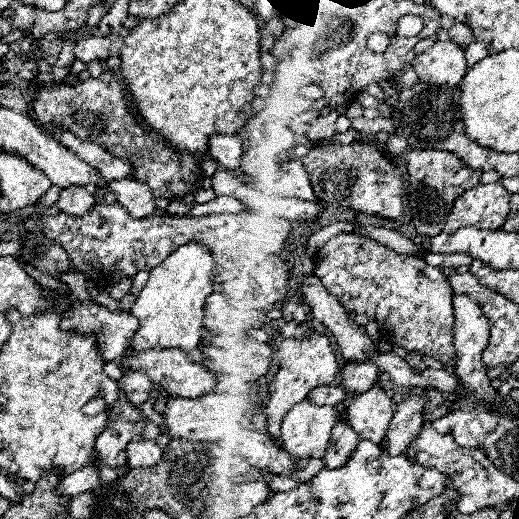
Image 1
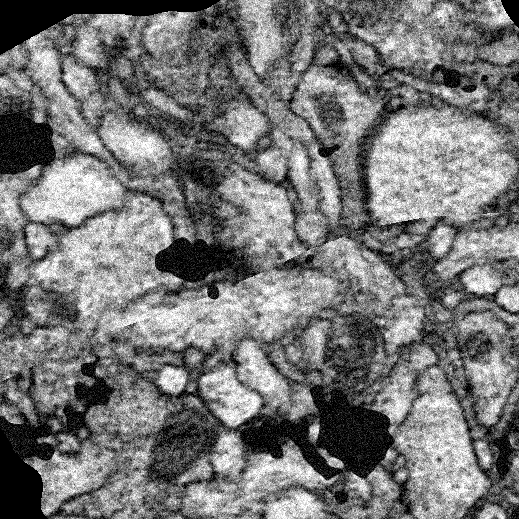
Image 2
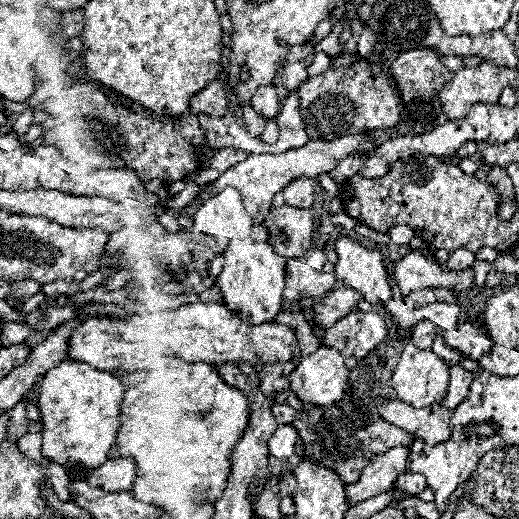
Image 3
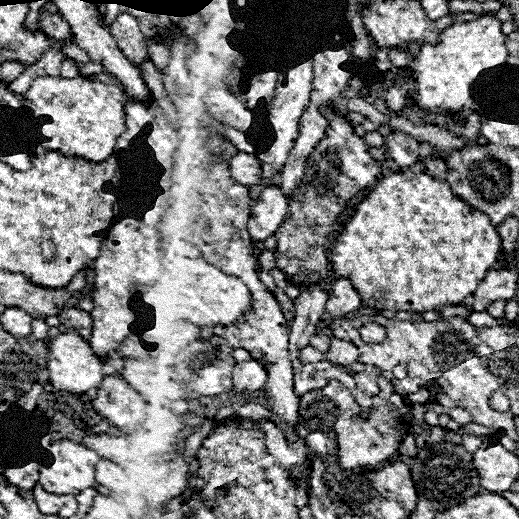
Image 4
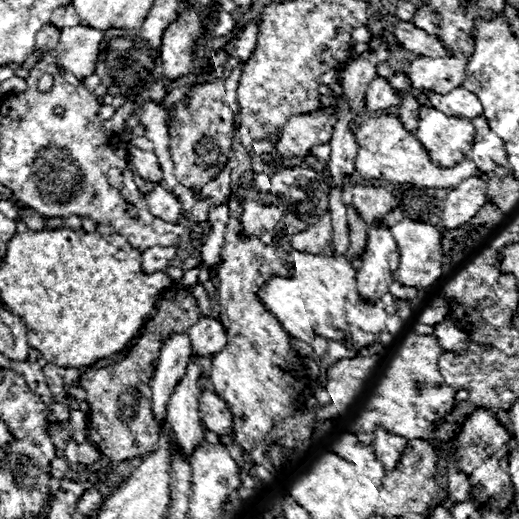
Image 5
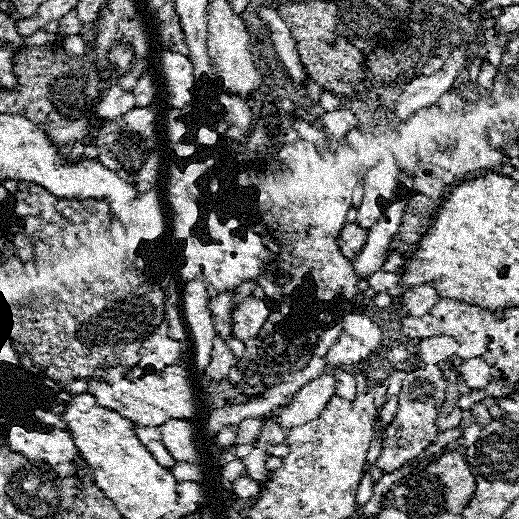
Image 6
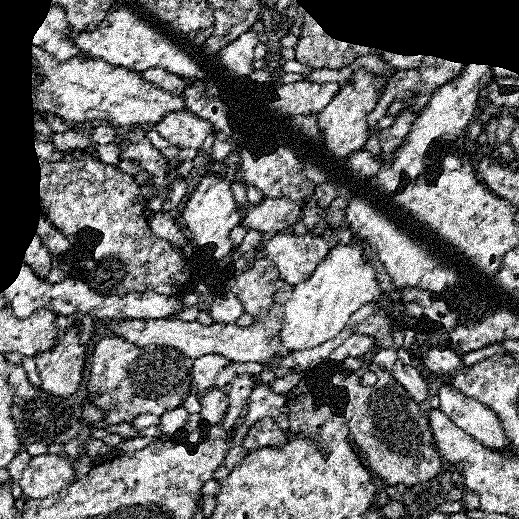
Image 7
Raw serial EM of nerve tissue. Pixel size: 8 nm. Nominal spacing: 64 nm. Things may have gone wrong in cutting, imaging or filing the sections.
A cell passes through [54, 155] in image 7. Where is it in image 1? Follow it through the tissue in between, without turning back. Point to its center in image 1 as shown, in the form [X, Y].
[513, 332]

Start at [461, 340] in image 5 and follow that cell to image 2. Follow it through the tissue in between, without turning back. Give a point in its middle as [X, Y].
[125, 352]

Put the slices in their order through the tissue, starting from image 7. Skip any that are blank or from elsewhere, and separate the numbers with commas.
7, 3, 4, 1, 5, 2, 6

